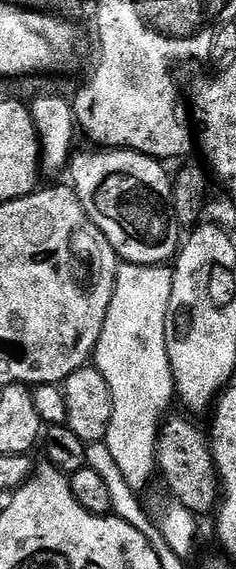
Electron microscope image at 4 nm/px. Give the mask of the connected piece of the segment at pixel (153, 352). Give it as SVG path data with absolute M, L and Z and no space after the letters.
M118 263L115 294L92 359L103 378L107 378L113 399L111 426L104 443L115 457L128 486L138 494L144 493L149 479L158 471L157 435L170 411L168 408L173 396L175 400L173 371L165 337L172 289L172 267Z

